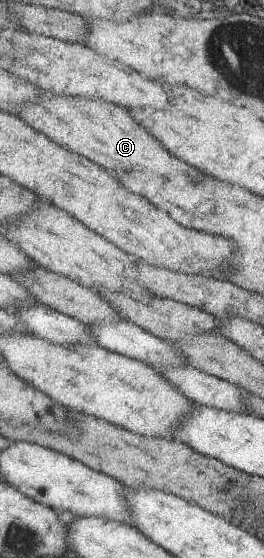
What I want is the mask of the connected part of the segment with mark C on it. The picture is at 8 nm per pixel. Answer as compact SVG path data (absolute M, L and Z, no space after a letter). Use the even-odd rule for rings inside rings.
M41 97L35 105L25 105L19 115L37 131L49 135L55 143L81 153L83 157L99 163L105 169L125 169L125 171L149 171L155 177L185 177L199 175L195 167L189 167L181 159L173 157L157 139L147 133L127 109L107 103L103 99L85 99L85 97Z

